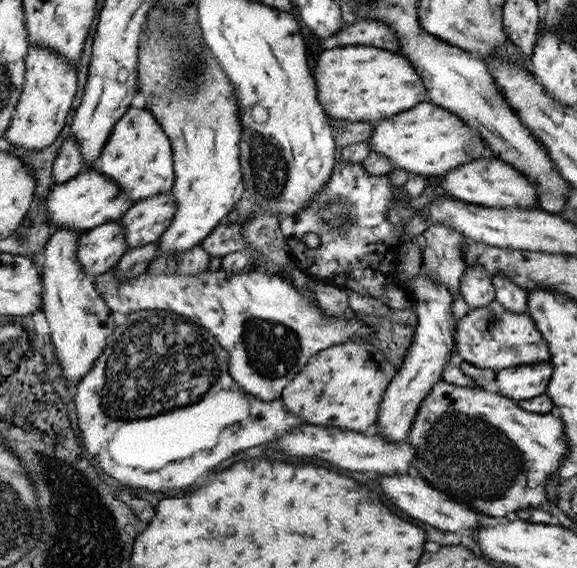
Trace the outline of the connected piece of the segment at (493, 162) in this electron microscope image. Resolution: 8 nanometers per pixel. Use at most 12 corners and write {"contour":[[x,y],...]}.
{"contour":[[495,155],[431,177],[441,192],[493,208],[540,207],[538,191]]}

